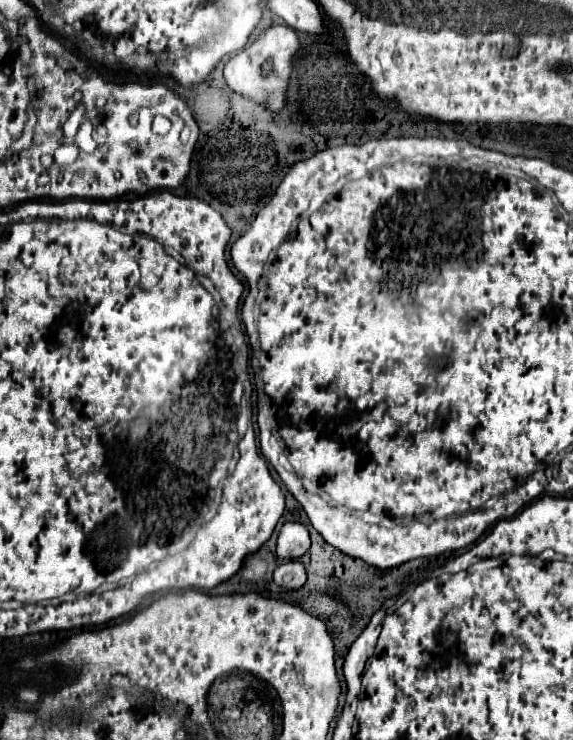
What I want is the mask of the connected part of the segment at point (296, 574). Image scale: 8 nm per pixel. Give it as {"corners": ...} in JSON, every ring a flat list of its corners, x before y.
{"corners":[[288,561,276,567,274,583,286,589,300,589,306,583,306,569,300,561]]}

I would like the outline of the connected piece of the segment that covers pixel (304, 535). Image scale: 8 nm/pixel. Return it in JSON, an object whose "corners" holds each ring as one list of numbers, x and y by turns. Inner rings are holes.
{"corners":[[288,521,278,533,278,557,280,559,298,559,310,549,310,535,306,525,298,521]]}

